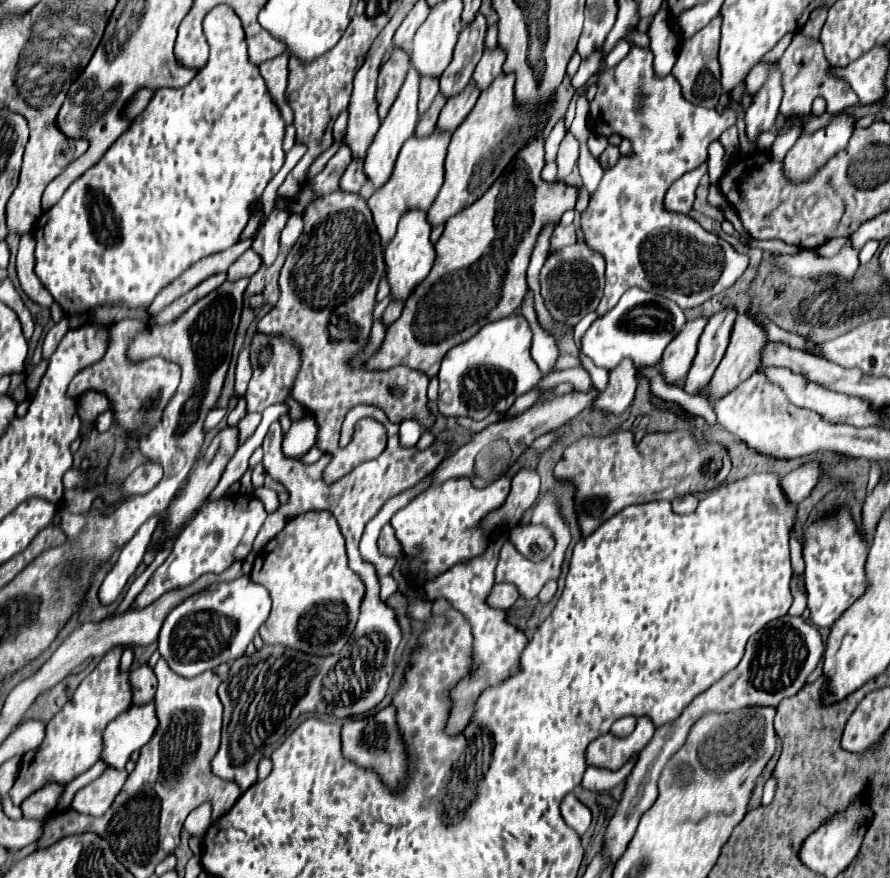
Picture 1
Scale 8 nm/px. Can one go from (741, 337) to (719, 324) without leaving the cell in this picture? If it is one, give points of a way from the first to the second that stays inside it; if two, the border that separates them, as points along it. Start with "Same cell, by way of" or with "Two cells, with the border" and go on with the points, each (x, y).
Two cells, with the border (707, 387), (719, 363), (721, 363), (725, 356), (739, 313)

